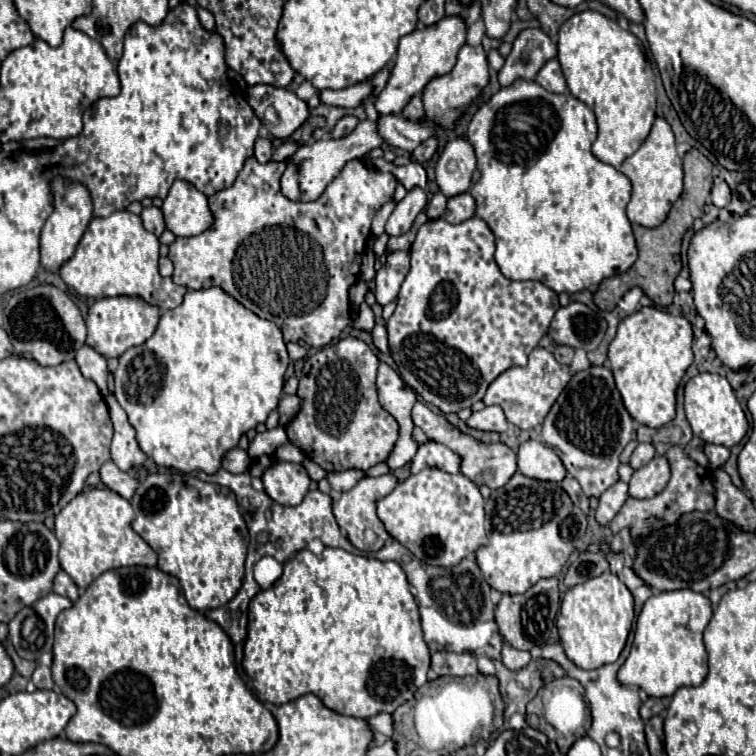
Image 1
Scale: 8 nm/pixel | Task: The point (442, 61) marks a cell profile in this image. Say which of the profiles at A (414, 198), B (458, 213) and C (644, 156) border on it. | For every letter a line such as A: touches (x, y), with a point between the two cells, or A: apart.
A: apart
B: apart
C: apart

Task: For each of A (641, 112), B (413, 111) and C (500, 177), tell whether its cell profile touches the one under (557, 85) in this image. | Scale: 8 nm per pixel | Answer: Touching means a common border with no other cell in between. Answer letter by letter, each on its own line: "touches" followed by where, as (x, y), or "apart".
A: touches (562, 72)
B: apart
C: touches (547, 89)

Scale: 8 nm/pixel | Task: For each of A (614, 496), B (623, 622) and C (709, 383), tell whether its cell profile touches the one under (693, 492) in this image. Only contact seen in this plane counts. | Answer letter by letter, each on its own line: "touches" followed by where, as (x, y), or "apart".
A: touches (619, 510)
B: apart
C: apart

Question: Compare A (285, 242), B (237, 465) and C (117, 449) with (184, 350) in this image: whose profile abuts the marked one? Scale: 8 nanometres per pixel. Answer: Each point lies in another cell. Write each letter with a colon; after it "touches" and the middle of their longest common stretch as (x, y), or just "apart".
A: touches (244, 306)
B: touches (225, 453)
C: touches (131, 425)

